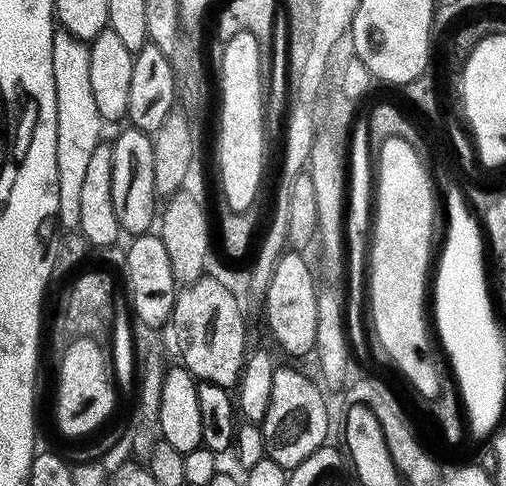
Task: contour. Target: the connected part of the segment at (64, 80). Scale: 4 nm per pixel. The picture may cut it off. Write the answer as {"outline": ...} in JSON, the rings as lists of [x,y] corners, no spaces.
{"outline":[[[57,28],[53,32],[51,44],[51,60],[55,68],[55,92],[57,93],[57,171],[59,172],[59,208],[56,221],[65,225],[69,232],[77,230],[79,224],[79,195],[83,189],[83,179],[87,173],[87,163],[91,160],[91,152],[95,152],[95,144],[101,140],[103,119],[93,107],[95,96],[91,96],[91,68],[89,67],[89,43],[77,38],[71,32]]]}

